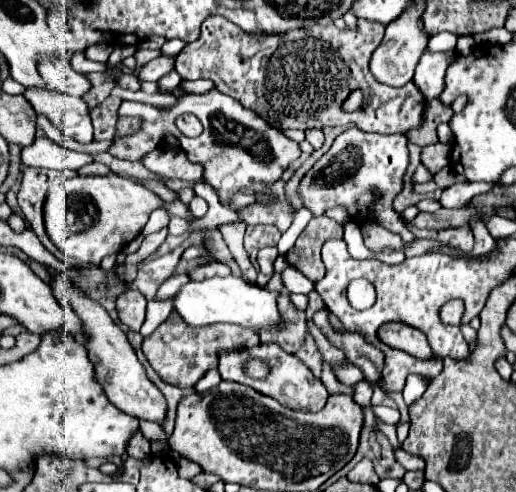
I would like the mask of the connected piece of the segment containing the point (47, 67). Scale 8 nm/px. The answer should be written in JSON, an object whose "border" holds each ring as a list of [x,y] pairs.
{"border":[[[55,58],[55,60],[41,60],[39,74],[49,84],[51,90],[67,94],[67,96],[85,96],[91,90],[91,82],[73,70],[71,58]]]}

